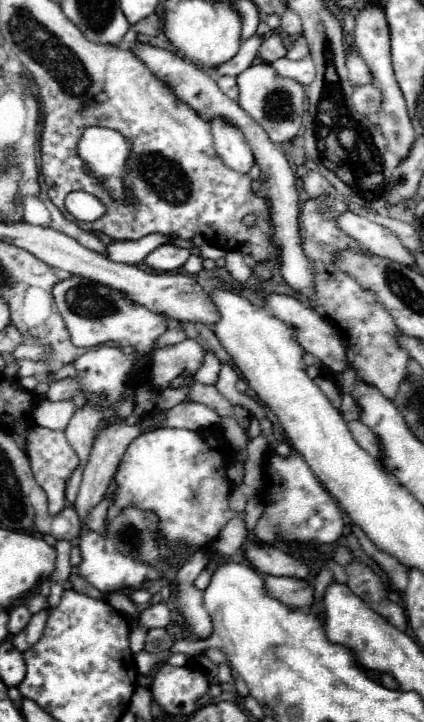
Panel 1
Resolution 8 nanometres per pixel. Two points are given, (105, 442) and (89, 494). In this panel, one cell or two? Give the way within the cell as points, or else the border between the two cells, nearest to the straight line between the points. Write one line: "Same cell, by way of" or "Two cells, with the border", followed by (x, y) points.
Same cell, by way of (92, 468)

